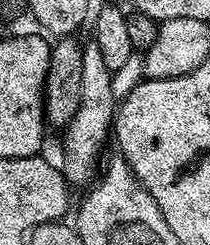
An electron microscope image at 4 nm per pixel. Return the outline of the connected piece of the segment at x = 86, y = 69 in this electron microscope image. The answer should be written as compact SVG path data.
M92 38L82 43L83 67L82 87L80 88L80 102L72 120L64 127L63 150L65 160L61 163L62 173L68 183L88 182L94 177L94 170L101 148L111 130L116 117L117 99L113 92L112 71L110 71L100 55L100 49Z

